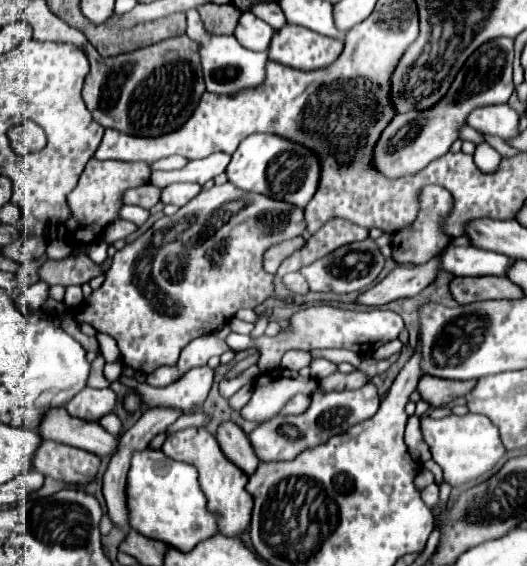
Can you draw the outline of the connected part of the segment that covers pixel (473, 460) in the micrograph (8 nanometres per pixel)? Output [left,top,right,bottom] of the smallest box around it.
[420,413,506,486]

